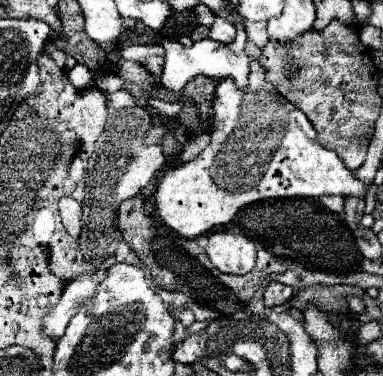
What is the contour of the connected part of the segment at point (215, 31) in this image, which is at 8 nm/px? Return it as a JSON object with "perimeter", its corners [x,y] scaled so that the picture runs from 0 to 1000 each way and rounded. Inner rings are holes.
{"perimeter":[[[564,43],[559,64],[548,74],[548,101],[569,106],[569,112],[601,112],[601,106],[611,106],[611,96],[616,96],[611,64],[601,64],[601,59],[580,53],[574,43]]]}

